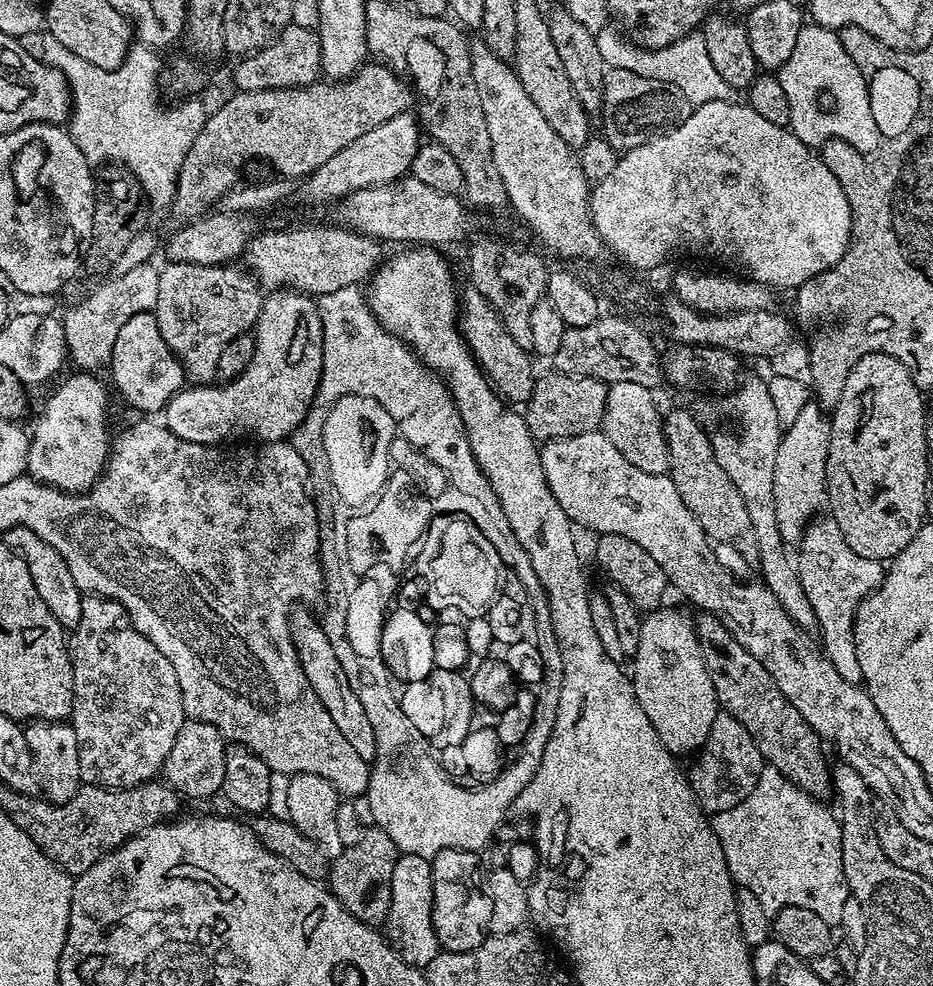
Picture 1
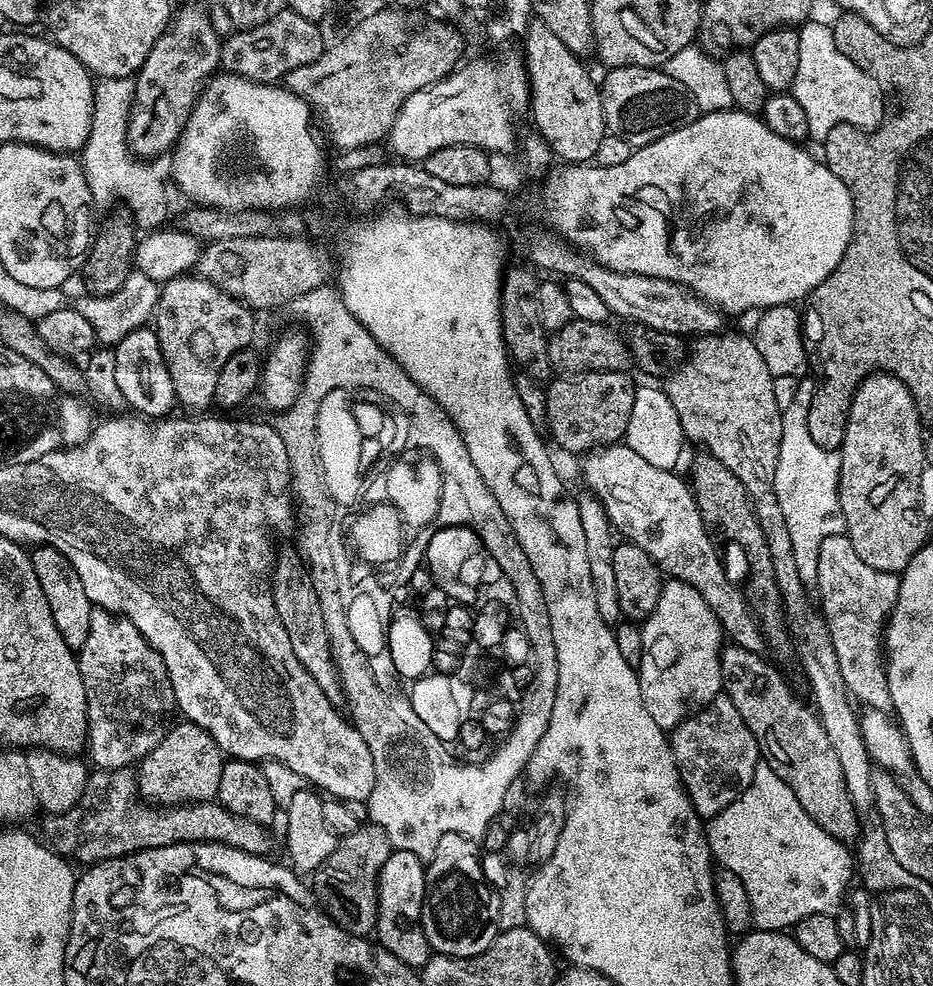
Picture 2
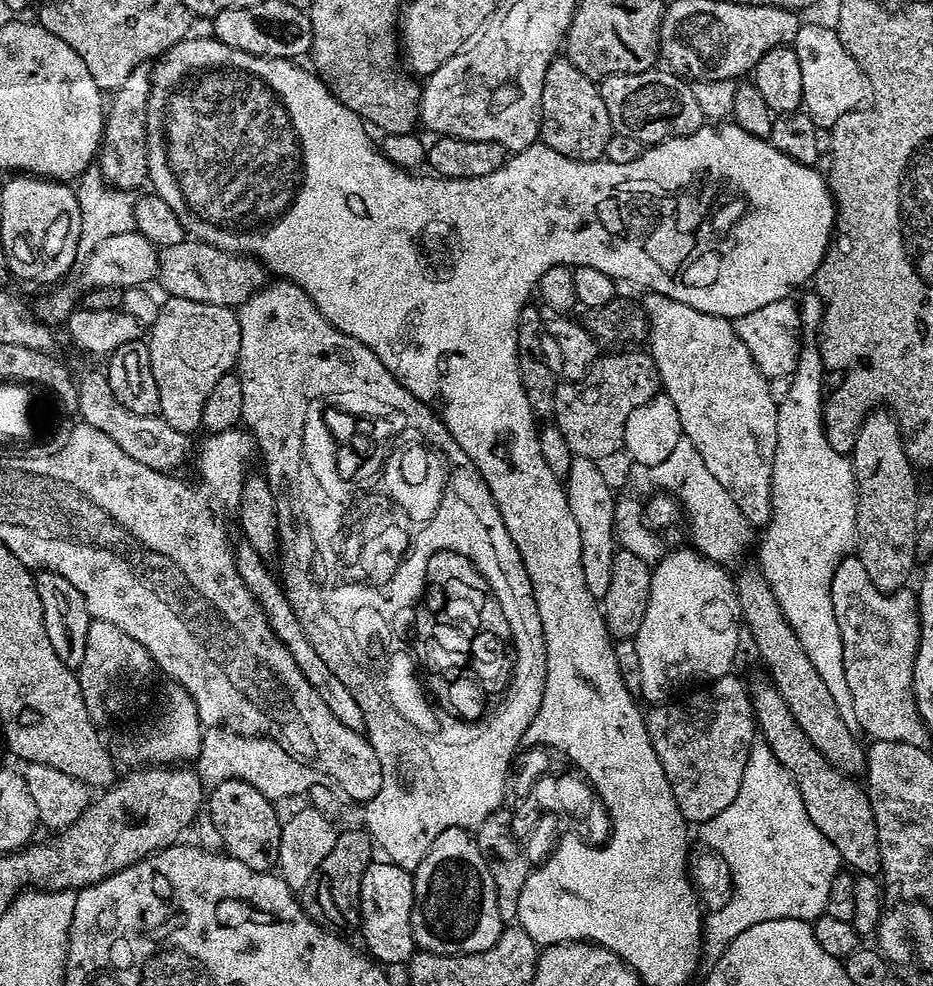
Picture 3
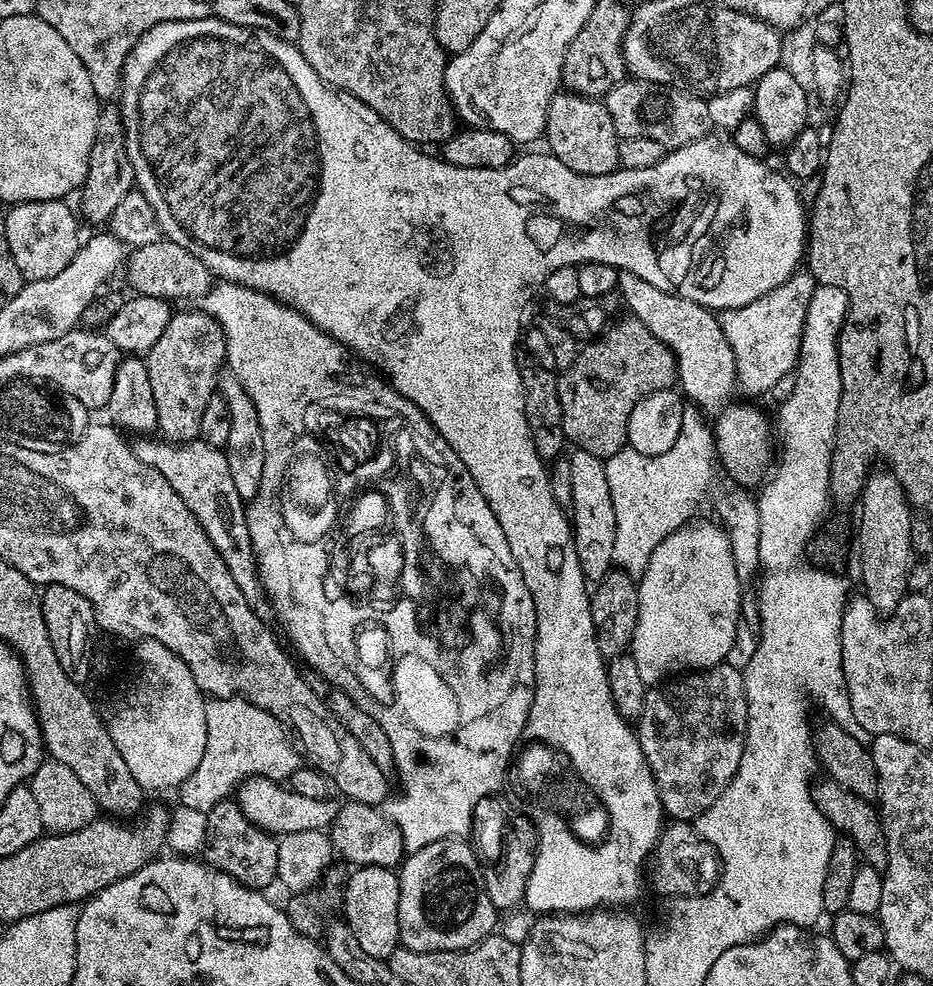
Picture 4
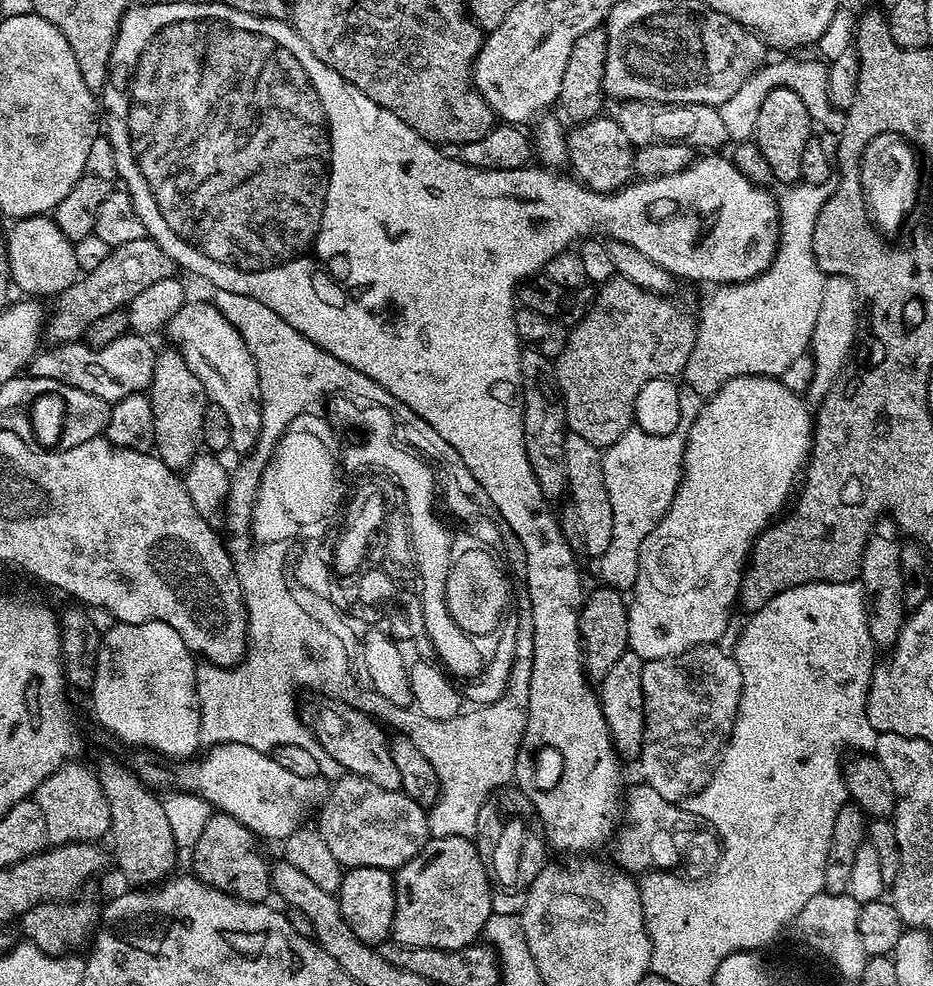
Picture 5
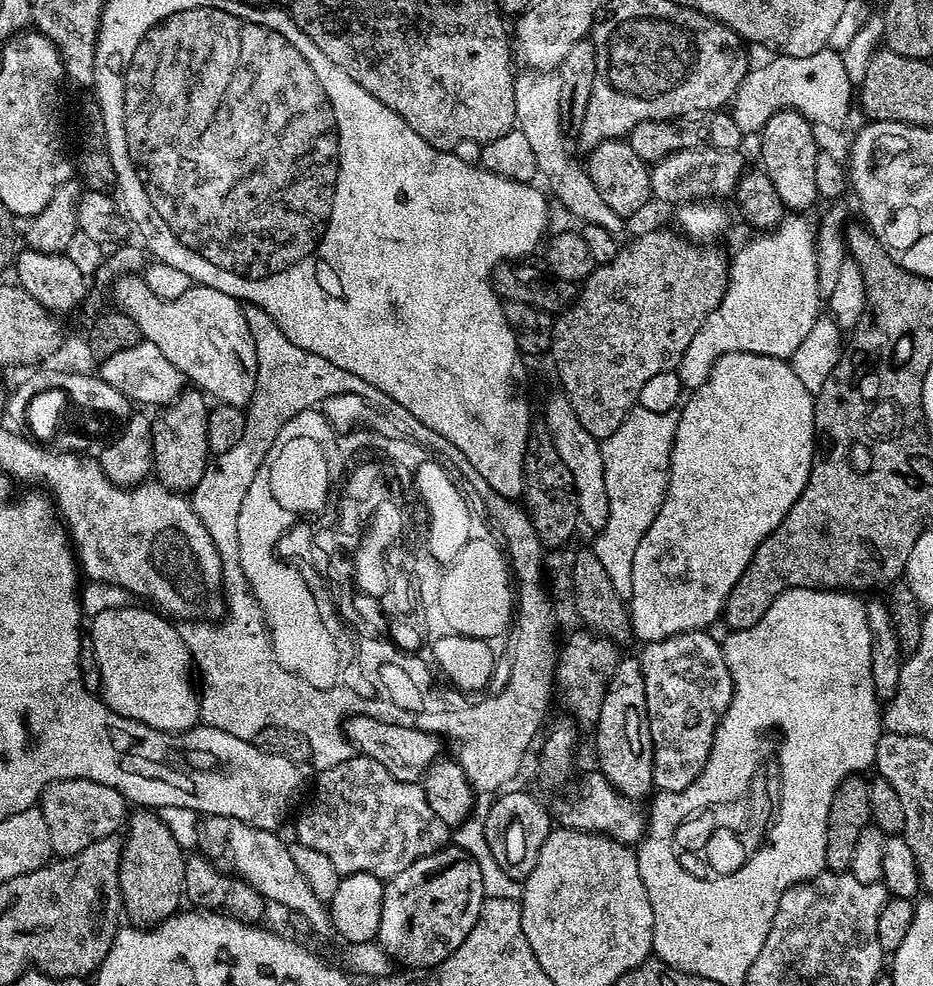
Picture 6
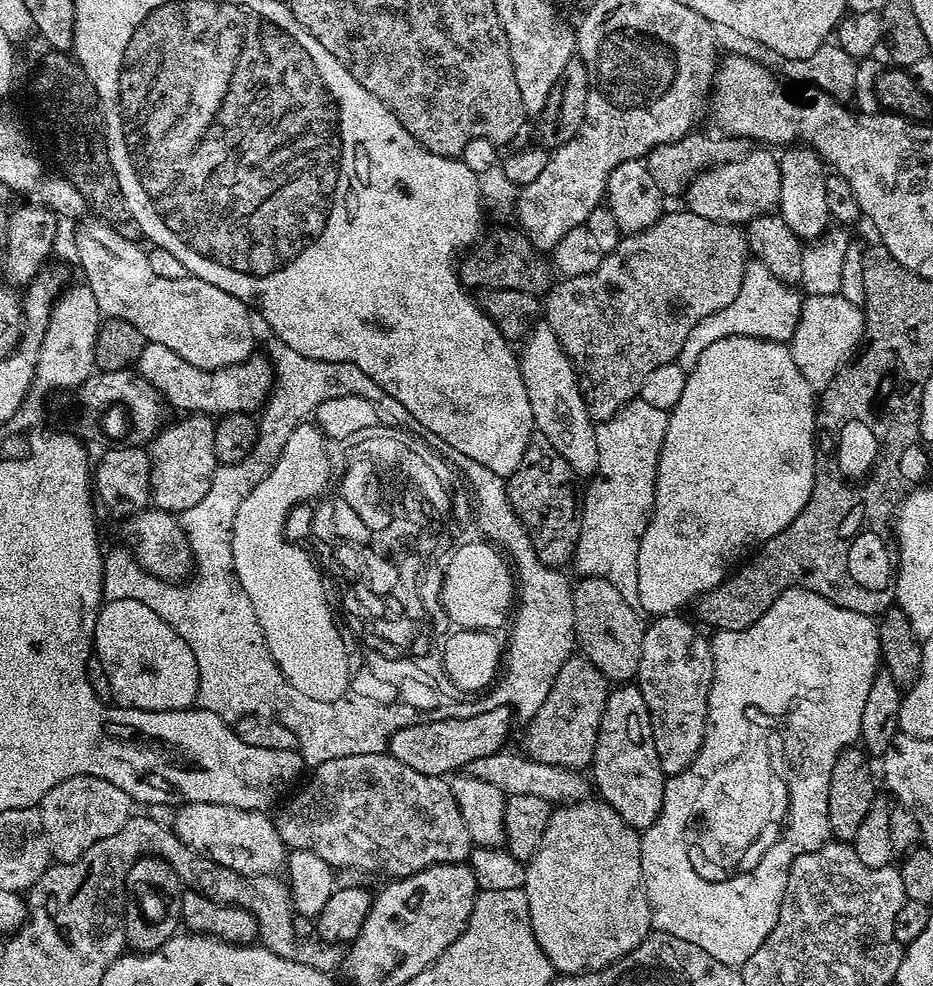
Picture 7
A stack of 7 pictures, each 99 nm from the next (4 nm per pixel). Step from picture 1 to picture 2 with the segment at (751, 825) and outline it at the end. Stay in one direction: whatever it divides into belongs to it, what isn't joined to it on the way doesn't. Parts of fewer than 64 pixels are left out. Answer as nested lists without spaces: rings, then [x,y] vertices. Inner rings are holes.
[[[767,762],[756,767],[752,785],[735,802],[707,821],[706,831],[713,857],[738,874],[749,894],[752,924],[765,932],[791,929],[802,918],[810,918],[810,914],[835,913],[841,907],[840,899],[843,896],[845,899],[853,883],[854,856],[849,845],[826,834],[826,830],[802,810],[798,798],[794,798],[794,790],[774,774]]]

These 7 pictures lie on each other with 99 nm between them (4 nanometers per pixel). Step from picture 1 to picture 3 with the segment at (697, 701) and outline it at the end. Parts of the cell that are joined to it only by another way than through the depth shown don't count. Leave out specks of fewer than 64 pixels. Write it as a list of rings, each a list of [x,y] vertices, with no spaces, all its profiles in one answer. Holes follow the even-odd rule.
[[[691,551],[661,555],[652,568],[646,618],[642,618],[642,626],[634,638],[638,648],[638,667],[641,670],[639,695],[652,700],[648,702],[667,701],[675,688],[690,683],[692,679],[700,680],[696,682],[711,682],[719,676],[729,675],[733,671],[732,659],[740,648],[742,617],[736,597],[735,579],[730,575],[729,569],[721,568],[711,560],[702,558],[699,551]]]

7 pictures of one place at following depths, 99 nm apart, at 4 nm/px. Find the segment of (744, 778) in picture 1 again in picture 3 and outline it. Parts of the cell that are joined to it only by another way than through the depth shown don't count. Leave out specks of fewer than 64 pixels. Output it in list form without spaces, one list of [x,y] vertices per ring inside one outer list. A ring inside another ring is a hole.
[[[736,674],[719,676],[707,686],[697,688],[700,689],[690,693],[685,700],[660,702],[646,712],[650,742],[658,754],[658,762],[662,762],[662,770],[666,770],[666,782],[670,782],[670,790],[674,790],[674,802],[678,802],[678,810],[682,810],[684,819],[692,826],[707,820],[715,821],[722,810],[738,798],[738,786],[742,786],[748,755],[758,736],[749,685],[744,685]]]

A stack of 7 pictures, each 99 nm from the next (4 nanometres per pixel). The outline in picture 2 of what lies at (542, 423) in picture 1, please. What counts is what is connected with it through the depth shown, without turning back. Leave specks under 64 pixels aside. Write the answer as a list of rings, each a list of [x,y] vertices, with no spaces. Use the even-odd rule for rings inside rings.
[[[586,372],[579,378],[553,379],[545,394],[546,432],[550,440],[552,435],[551,443],[568,452],[587,454],[605,444],[623,441],[636,393],[630,377],[628,372]]]

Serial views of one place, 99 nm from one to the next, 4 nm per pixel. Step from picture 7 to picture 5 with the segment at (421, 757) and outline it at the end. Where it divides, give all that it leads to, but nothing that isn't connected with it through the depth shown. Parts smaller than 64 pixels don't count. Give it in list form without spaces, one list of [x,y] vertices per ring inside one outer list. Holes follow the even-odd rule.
[[[324,702],[316,712],[314,735],[323,755],[344,767],[345,773],[370,778],[386,790],[401,791],[398,766],[394,766],[389,737],[376,720],[343,702]]]

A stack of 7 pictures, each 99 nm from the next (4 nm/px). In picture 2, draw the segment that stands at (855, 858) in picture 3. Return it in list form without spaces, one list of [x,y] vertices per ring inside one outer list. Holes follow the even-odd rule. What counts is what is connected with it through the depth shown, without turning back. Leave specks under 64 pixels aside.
[[[731,642],[725,643],[720,650],[723,695],[728,696],[730,702],[734,702],[738,714],[742,714],[742,722],[750,726],[750,734],[754,734],[758,742],[761,757],[774,770],[774,774],[778,774],[778,778],[782,778],[782,782],[786,782],[790,790],[794,790],[794,798],[798,798],[802,810],[806,810],[806,814],[810,814],[810,818],[814,818],[814,822],[818,822],[818,826],[822,826],[826,834],[845,842],[855,841],[860,834],[860,819],[854,810],[854,804],[850,802],[850,796],[846,794],[838,754],[834,754],[834,746],[830,746],[830,738],[826,738],[826,730],[822,730],[819,715],[792,693],[792,688],[784,681],[783,674],[774,665],[767,664],[764,658],[761,653],[751,652]]]

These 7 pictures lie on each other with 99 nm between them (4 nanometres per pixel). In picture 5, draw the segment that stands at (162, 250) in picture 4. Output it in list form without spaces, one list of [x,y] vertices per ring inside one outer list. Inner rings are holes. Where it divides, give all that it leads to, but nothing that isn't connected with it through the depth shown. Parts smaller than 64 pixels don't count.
[[[147,235],[134,238],[134,242],[122,242],[122,246],[111,249],[96,270],[81,275],[75,284],[55,299],[56,309],[46,320],[47,339],[49,336],[53,345],[77,343],[90,322],[102,318],[102,314],[121,311],[131,300],[138,298],[146,286],[152,286],[162,278],[176,276],[177,272],[176,263]]]

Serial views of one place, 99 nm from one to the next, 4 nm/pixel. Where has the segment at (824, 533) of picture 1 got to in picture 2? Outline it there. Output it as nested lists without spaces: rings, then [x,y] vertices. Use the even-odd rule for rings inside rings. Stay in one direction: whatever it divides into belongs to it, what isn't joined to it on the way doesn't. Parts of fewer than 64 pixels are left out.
[[[847,534],[826,538],[818,546],[818,564],[816,566],[816,583],[814,592],[820,595],[818,608],[830,630],[830,638],[834,646],[834,654],[838,654],[838,670],[842,670],[842,682],[848,688],[849,697],[859,702],[864,708],[891,709],[890,690],[884,677],[885,657],[882,655],[882,637],[886,627],[886,617],[896,605],[900,576],[895,572],[874,570],[874,566],[866,566],[858,554],[854,554],[854,546],[850,546]]]

